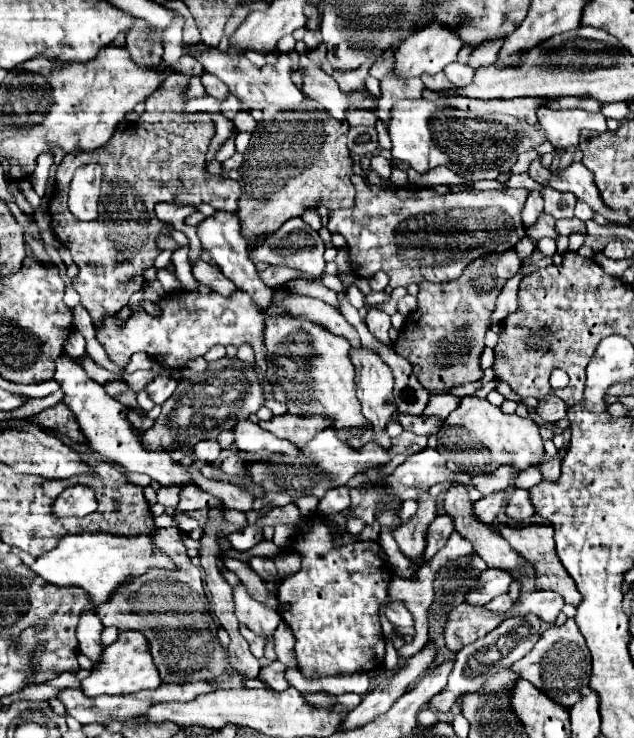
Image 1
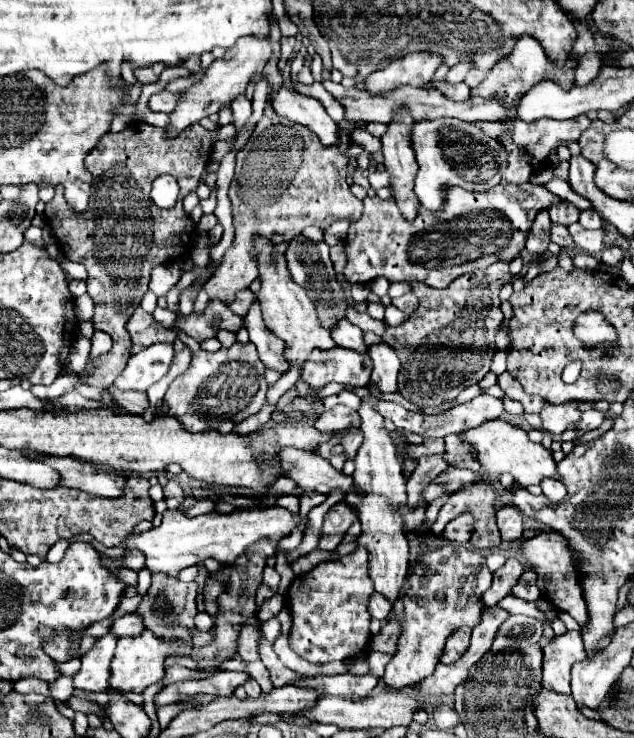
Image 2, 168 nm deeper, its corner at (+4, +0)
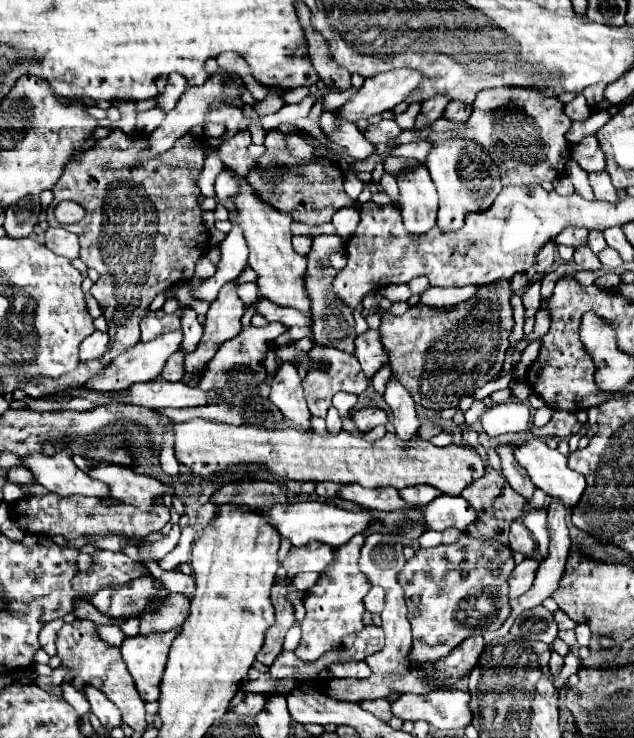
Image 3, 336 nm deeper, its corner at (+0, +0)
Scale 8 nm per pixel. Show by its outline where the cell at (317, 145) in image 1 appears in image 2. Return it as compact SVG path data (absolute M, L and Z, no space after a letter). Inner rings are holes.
M271 125L257 137L251 137L251 141L237 153L235 179L229 187L235 241L225 251L213 279L203 285L209 301L231 305L235 301L235 293L247 289L257 279L253 233L273 237L273 241L281 243L291 241L307 225L315 225L325 231L333 221L357 221L361 217L363 203L349 191L345 179L349 157L343 151L347 147L347 139L345 145L339 145L337 149L325 147L317 141L317 135L309 133L303 125Z

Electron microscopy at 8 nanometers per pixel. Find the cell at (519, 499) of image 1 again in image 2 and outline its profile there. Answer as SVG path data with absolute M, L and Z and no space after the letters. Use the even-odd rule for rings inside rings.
M501 507L497 511L497 527L503 541L517 541L523 535L523 519L515 507Z

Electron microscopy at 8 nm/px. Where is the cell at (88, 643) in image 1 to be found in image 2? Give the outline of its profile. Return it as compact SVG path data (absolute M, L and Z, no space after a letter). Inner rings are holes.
M107 633L97 639L95 647L81 657L81 669L73 677L73 687L79 691L99 693L109 689L109 663L113 659L117 637Z

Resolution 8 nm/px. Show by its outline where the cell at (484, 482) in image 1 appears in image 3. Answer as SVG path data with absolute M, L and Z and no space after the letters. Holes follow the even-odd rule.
M415 485L409 489L401 489L401 497L405 497L405 501L417 503L417 505L427 505L437 495L439 495L439 491L435 487L429 487L429 485Z

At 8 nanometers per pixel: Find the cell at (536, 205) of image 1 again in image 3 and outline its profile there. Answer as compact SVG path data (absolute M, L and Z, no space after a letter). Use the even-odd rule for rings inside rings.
M549 241L549 245L543 245L541 251L537 253L537 263L535 263L535 271L537 273L547 273L553 265L555 259L555 243Z

